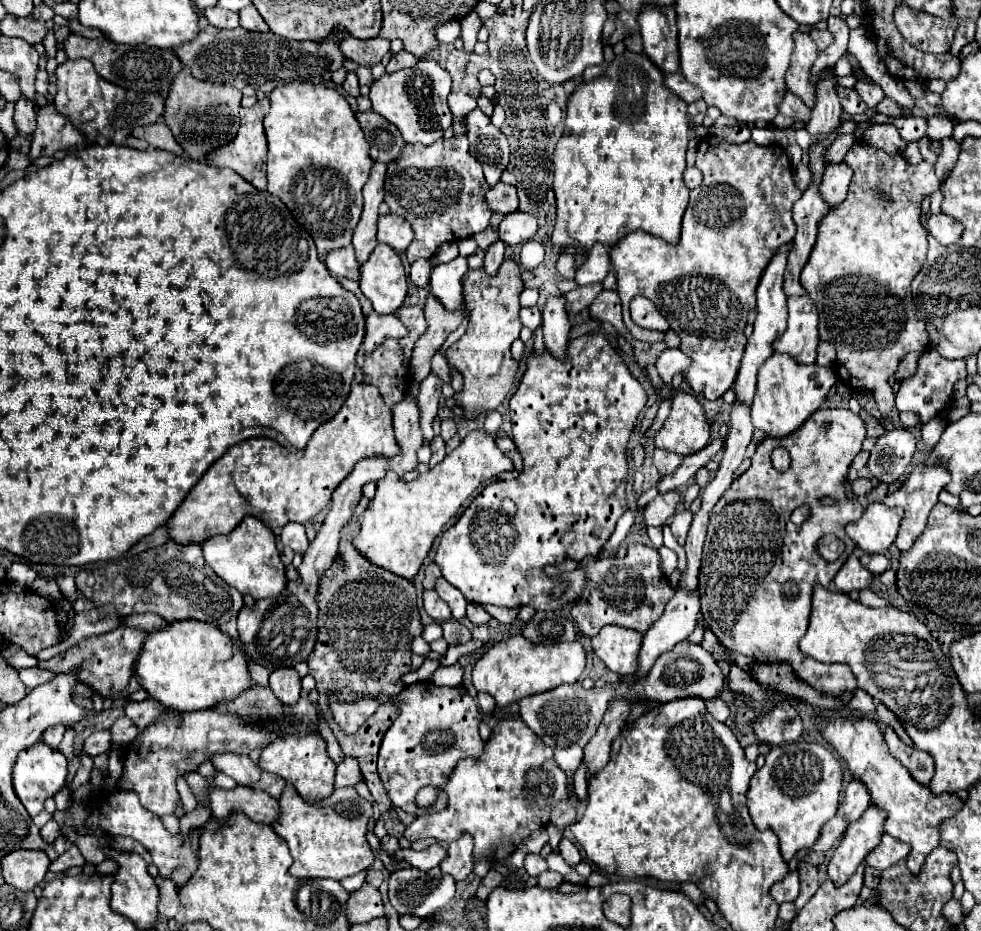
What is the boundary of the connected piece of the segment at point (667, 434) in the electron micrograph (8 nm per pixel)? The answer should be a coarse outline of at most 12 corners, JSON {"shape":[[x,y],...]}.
{"shape":[[682,388],[656,448],[690,456],[708,446],[702,402]]}

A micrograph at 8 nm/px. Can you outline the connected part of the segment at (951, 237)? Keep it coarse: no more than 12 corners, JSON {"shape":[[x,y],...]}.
{"shape":[[932,214],[928,230],[940,244],[960,240],[964,226],[946,214]]}

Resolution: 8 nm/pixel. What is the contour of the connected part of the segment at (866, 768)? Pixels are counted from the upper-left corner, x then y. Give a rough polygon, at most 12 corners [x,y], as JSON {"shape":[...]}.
{"shape":[[818,716],[918,874],[938,822],[962,800],[934,794],[890,756],[872,718]]}

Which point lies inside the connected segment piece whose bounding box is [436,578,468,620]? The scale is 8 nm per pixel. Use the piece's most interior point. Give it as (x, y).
(452, 596)

